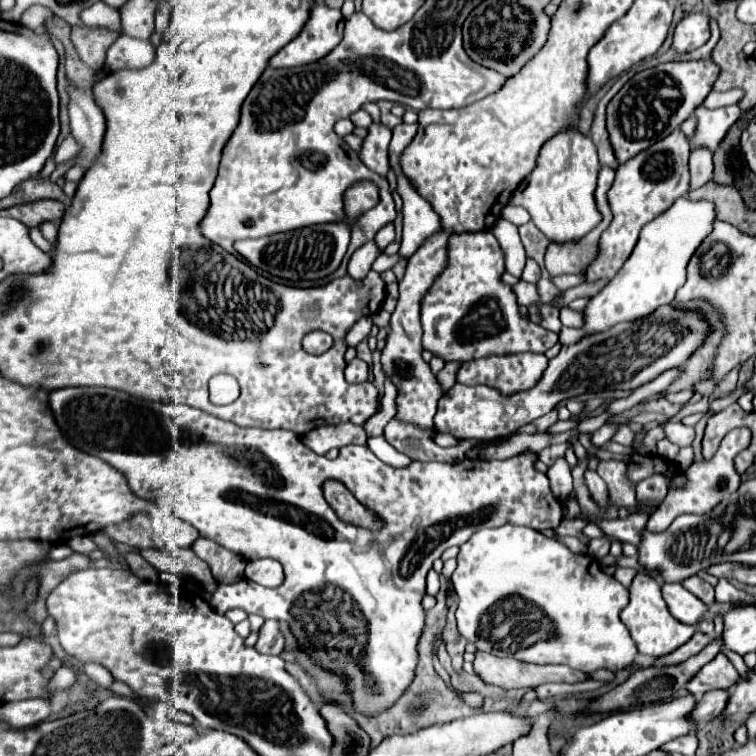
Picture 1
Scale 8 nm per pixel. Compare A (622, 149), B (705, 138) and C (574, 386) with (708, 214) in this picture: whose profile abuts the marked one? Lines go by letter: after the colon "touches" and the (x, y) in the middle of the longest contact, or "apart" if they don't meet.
A: apart
B: apart
C: touches (615, 325)

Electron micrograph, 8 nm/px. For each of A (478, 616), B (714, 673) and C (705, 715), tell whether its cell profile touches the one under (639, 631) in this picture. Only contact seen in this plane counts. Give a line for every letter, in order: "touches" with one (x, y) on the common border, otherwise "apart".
A: touches (624, 623)
B: apart
C: apart

